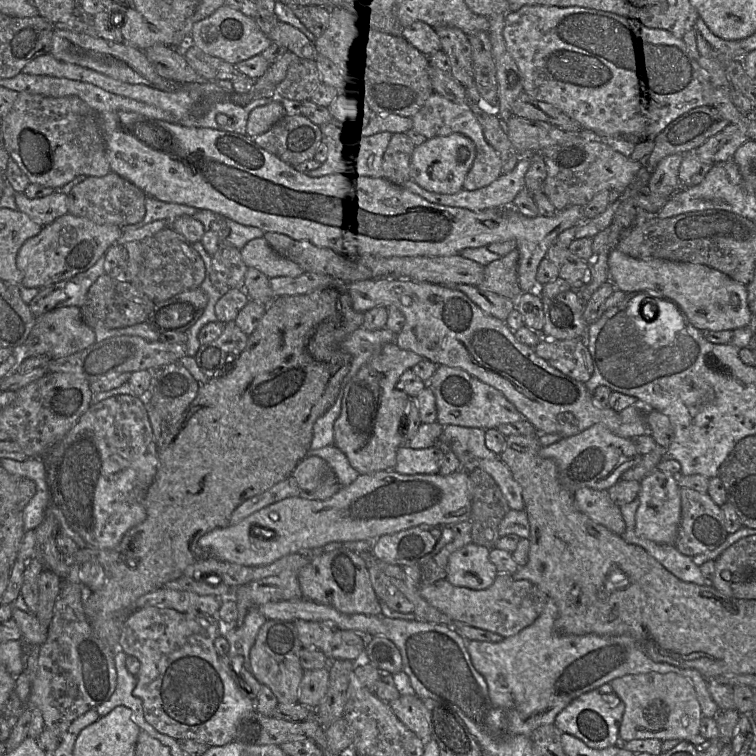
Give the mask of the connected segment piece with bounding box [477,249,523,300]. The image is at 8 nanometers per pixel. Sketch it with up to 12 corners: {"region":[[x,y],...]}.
{"region":[[519,252],[484,267],[482,291],[514,300]]}

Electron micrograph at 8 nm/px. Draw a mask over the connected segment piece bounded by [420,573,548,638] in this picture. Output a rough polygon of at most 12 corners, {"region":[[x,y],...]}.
{"region":[[499,573],[482,590],[446,579],[420,595],[453,624],[513,636],[547,595]]}

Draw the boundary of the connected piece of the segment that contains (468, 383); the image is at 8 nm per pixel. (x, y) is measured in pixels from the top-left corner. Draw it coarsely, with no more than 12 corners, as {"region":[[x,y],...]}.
{"region":[[439,365],[437,422],[482,429],[525,420],[494,387]]}

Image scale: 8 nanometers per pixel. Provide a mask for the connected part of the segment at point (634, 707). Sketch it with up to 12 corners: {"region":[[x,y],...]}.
{"region":[[640,673],[609,682],[620,742],[685,740],[704,717],[692,682]]}

